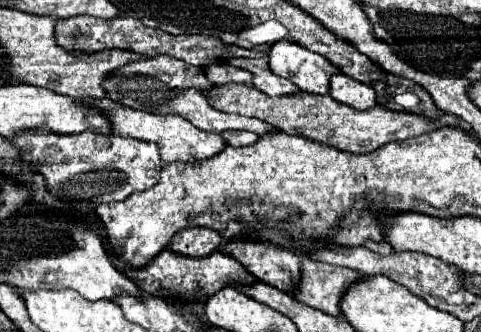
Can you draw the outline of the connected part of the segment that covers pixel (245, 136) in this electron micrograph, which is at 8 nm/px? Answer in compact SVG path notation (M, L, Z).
M223 131L221 137L223 137L223 141L225 141L227 145L231 145L231 147L253 145L253 143L259 139L259 135L255 135L255 133L251 133L251 131Z

